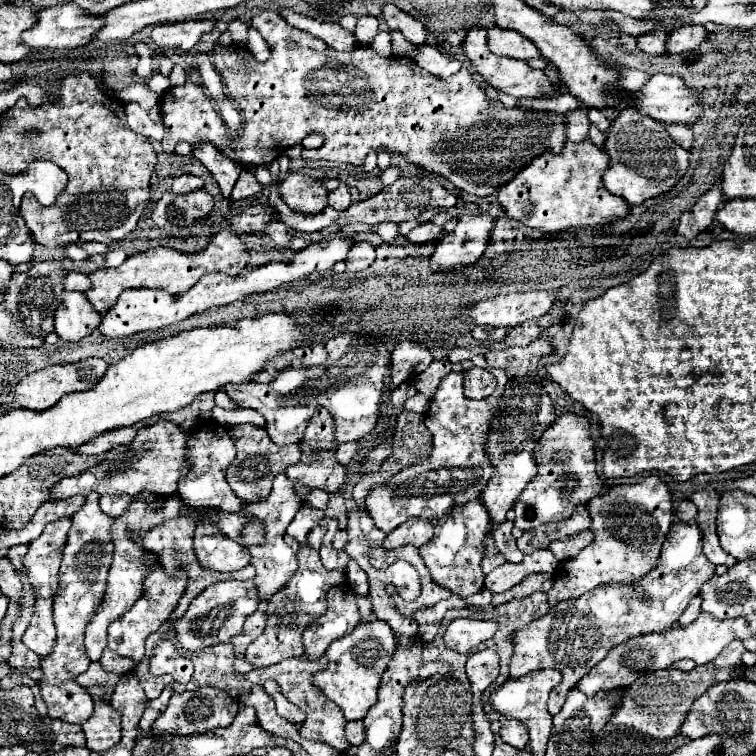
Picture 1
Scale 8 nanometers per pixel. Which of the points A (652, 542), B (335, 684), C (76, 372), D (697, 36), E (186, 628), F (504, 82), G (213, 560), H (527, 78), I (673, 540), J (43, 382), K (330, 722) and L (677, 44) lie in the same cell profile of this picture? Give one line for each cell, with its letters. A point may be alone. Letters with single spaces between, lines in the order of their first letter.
A
B
C J
D L
E
F H
G
I
K

